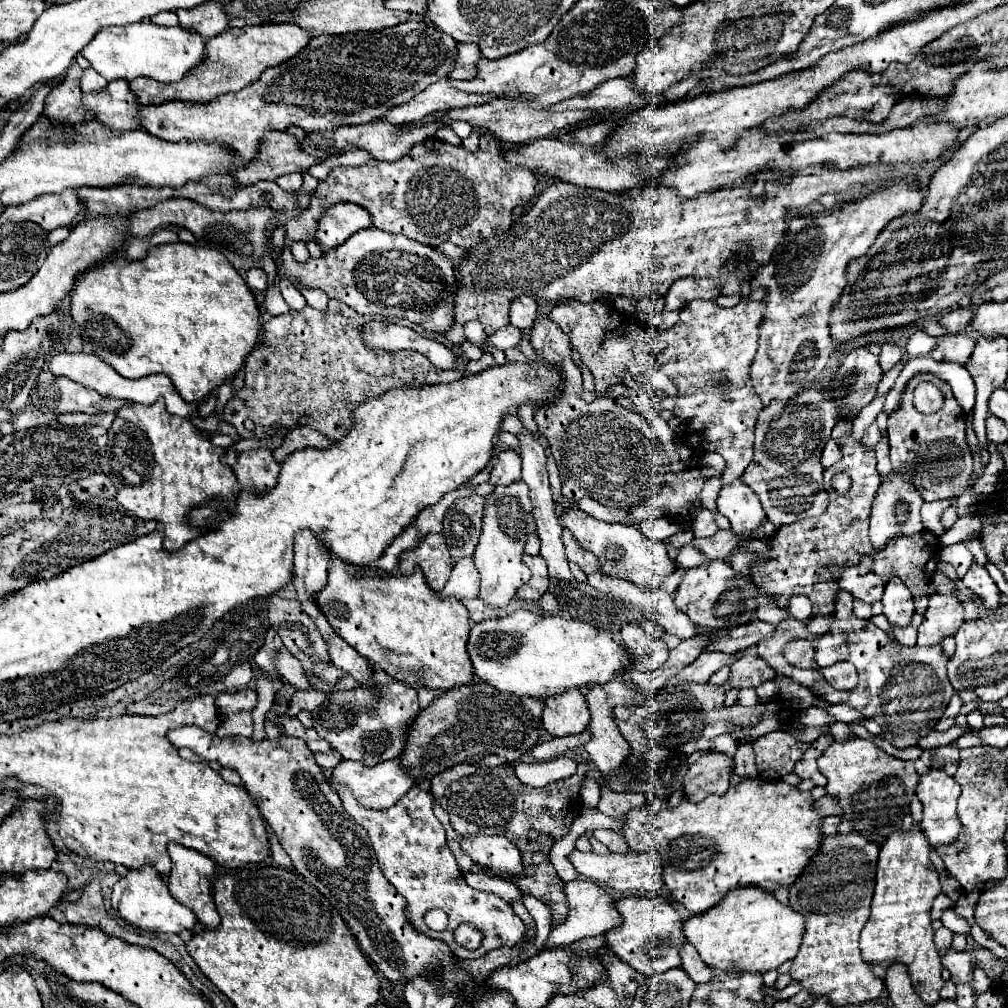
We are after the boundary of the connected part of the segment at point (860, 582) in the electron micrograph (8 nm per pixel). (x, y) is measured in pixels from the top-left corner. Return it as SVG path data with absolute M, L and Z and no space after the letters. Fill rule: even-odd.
M848 567L842 573L840 579L840 589L848 591L854 599L862 599L866 603L876 603L882 599L886 581L880 579L876 573L866 573L862 575L858 567Z

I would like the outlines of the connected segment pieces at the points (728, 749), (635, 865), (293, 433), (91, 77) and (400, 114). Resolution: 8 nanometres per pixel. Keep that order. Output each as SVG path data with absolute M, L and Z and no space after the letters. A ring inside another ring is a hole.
M720 735L718 739L716 739L716 747L714 747L716 751L720 751L720 753L724 753L724 755L728 755L730 759L732 759L732 769L734 769L734 753L736 753L736 743L734 743L734 739L730 739L728 735Z
M574 851L570 855L574 869L584 875L586 879L594 881L594 883L606 883L608 887L616 889L616 891L640 891L640 893L654 893L660 891L664 881L662 881L662 863L660 857L654 853L608 853L608 855L596 855L596 853L582 853L582 851Z
M300 425L300 427L292 427L290 433L288 433L288 439L284 439L284 443L274 451L274 457L276 461L282 465L286 461L286 457L294 451L302 451L306 447L312 447L312 449L324 449L324 447L332 447L332 439L322 435L320 431L308 427L308 425Z
M86 69L86 71L82 73L82 77L80 77L80 89L82 89L84 93L98 91L98 89L102 89L106 83L108 83L108 81L106 81L102 75L98 75L96 71L92 71L92 69Z
M444 77L438 83L426 87L424 91L420 91L420 95L416 95L416 99L412 97L408 103L392 107L392 111L388 111L388 115L384 115L382 119L390 125L404 125L404 123L414 123L422 117L434 115L438 111L448 111L454 107L470 107L470 105L492 99L490 95L482 97L482 95L452 91L452 87L448 87L448 81L450 79Z

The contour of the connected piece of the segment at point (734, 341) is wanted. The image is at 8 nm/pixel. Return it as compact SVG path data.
M750 297L740 299L740 303L732 309L720 307L716 301L702 301L696 299L688 307L680 311L680 321L676 327L668 331L660 331L656 327L640 325L632 315L620 313L608 303L582 303L576 299L562 301L550 311L550 319L568 335L570 347L580 353L582 363L592 371L594 375L595 390L603 393L610 386L622 383L624 373L636 377L642 371L666 371L666 375L676 383L678 387L678 399L676 399L676 411L686 427L686 431L692 435L692 439L698 439L694 445L700 449L700 443L706 441L708 451L716 451L724 457L726 469L722 475L722 483L732 483L738 479L744 469L753 459L754 453L754 423L758 417L758 411L762 411L762 401L756 395L748 375L750 365L754 361L754 355L758 351L758 327L764 319L764 301L754 301Z

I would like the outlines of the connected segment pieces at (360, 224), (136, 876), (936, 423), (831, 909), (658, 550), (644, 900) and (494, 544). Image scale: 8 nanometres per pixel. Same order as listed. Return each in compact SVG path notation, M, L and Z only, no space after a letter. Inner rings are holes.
M336 203L324 211L320 217L314 239L324 247L338 247L348 237L358 233L360 229L366 229L372 225L372 219L368 219L368 213L360 209L360 205L354 203Z
M152 865L128 871L128 875L114 885L112 907L118 917L128 921L130 925L152 933L182 933L194 929L196 925L196 915L188 907L182 907L180 903L176 903L176 899L172 899L164 877Z
M920 373L908 381L898 409L888 417L888 443L894 471L904 471L904 475L912 477L912 483L916 483L916 489L926 501L954 499L966 491L972 467L972 457L966 443L966 415L956 403L946 381L930 373ZM922 381L932 381L944 395L944 407L932 415L922 415L913 407L913 391Z
M860 833L828 835L804 875L790 887L788 905L806 921L806 933L792 961L790 977L814 999L824 997L832 1005L856 1005L884 995L884 981L860 959L858 949L860 931L870 917L878 851L880 845L868 843Z
M568 509L560 519L562 519L562 525L572 531L572 535L578 543L586 551L592 551L598 557L598 563L600 563L600 569L604 575L620 577L620 579L634 583L636 587L654 591L654 589L660 589L664 585L662 581L678 569L678 563L668 557L666 543L648 539L632 525L596 521L590 515L584 515L580 509Z
M624 897L616 901L616 909L622 915L622 927L606 931L606 945L612 953L628 963L638 973L658 975L672 967L680 967L680 949L686 941L682 929L682 917L672 903L664 897Z
M516 481L508 487L496 487L492 495L488 495L482 535L474 551L474 567L480 573L478 597L488 607L506 607L508 601L516 595L518 587L522 587L530 579L532 573L522 563L524 543L530 533L536 533L536 525L532 523L532 503L528 499L528 485L524 481Z

